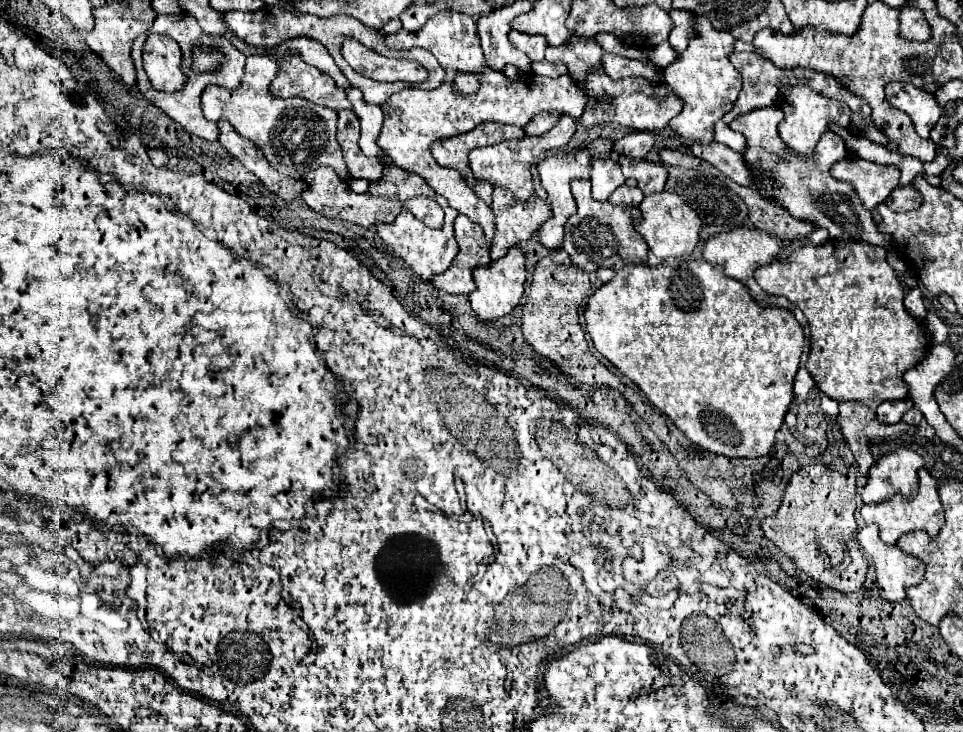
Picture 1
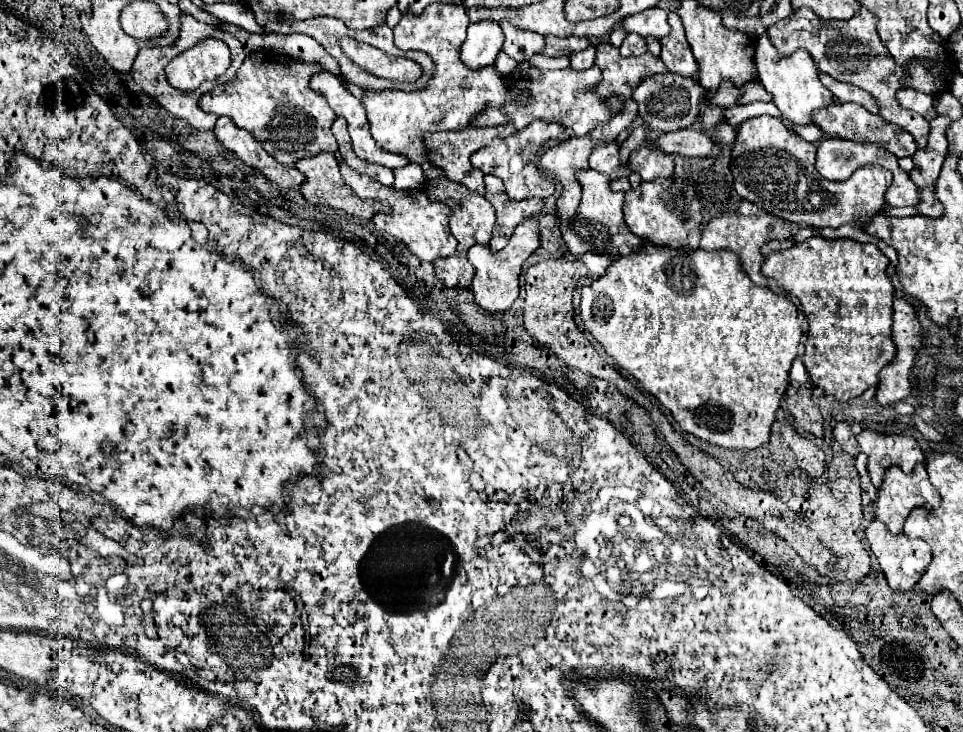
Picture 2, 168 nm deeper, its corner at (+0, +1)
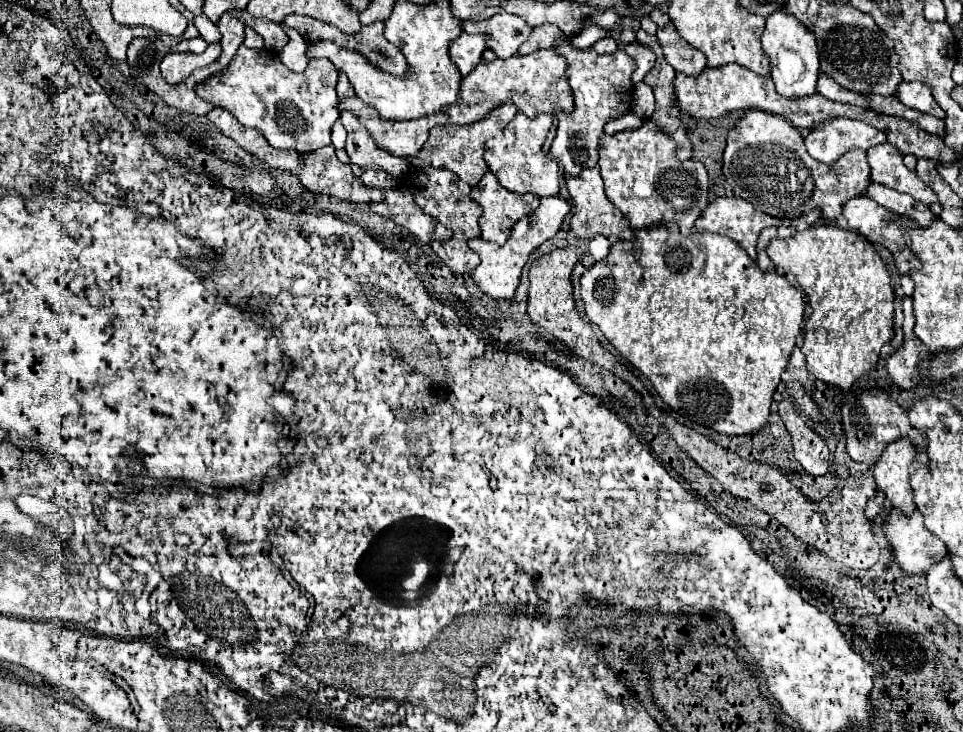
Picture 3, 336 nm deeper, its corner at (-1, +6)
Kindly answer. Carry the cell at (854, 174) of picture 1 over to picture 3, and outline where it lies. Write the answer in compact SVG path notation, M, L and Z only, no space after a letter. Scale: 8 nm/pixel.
M887 142L869 148L869 166L873 168L873 182L889 186L897 192L905 192L927 206L937 202L933 190L921 182L913 170L905 168L901 152Z

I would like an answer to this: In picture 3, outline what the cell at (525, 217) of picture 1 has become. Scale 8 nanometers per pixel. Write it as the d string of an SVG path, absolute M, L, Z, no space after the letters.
M487 172L473 188L471 198L483 206L481 236L499 246L507 242L513 224L539 206L539 196L509 192L491 172Z

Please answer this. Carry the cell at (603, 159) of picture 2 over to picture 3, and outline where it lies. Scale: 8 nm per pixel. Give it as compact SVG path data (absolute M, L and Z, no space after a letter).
M649 120L637 130L601 136L599 168L607 198L625 214L633 230L673 222L687 236L707 206L709 178L705 166L699 160L679 162L673 150L675 142Z

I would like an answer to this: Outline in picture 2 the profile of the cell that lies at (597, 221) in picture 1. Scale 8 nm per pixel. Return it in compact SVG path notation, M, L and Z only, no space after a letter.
M586 169L586 171L578 171L578 181L582 185L582 199L580 205L574 213L572 219L568 219L568 223L564 225L562 237L570 249L572 255L584 255L588 251L594 253L604 253L610 257L616 257L618 251L628 245L628 247L640 247L642 239L632 235L624 223L624 215L622 215L622 203L624 203L624 193L616 193L610 189L610 177L602 175L598 171Z

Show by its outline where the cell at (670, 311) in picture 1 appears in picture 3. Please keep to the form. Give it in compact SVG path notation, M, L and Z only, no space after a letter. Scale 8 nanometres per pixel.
M661 224L661 226L635 230L633 240L615 242L609 250L609 256L605 260L593 264L581 276L581 298L585 304L587 318L599 326L599 330L605 334L609 344L623 358L627 358L643 376L647 376L651 380L657 394L675 412L679 412L681 416L693 414L695 424L707 426L719 434L735 434L735 436L737 434L753 434L753 432L759 432L767 424L773 394L781 382L781 374L787 368L789 356L797 342L797 332L803 324L803 294L799 290L795 290L795 286L791 286L781 274L759 270L759 266L747 256L747 252L735 240L731 240L727 236L717 236L711 232L681 236L677 226L673 226L673 224Z

